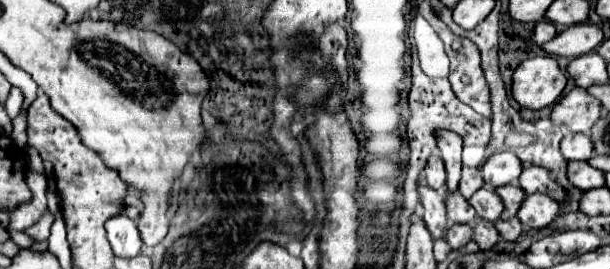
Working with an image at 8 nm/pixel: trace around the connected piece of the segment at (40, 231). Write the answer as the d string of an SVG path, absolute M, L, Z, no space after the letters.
M47 209L47 211L43 213L43 217L41 217L33 227L29 227L29 229L27 229L27 233L29 233L35 241L43 241L43 239L47 239L47 237L49 237L49 231L51 231L53 221L55 221L55 215Z

